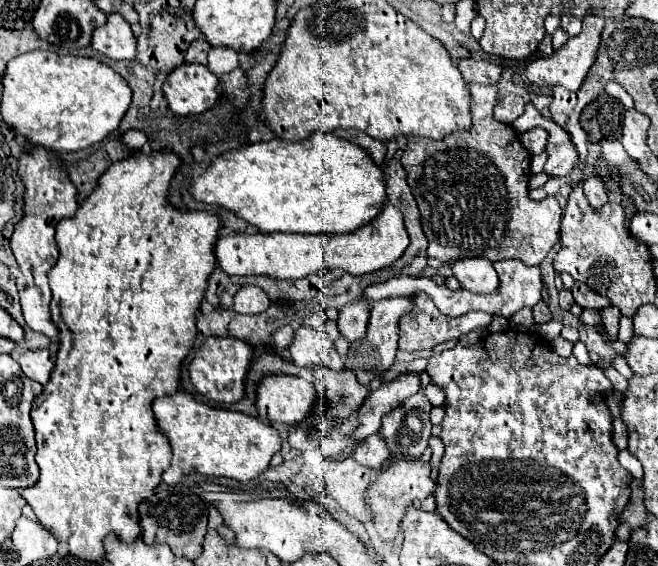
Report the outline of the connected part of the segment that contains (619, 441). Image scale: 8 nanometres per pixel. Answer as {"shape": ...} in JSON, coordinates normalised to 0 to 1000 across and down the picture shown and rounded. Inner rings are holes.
{"shape":[[[933,740],[933,783],[939,793],[951,793],[951,779],[954,779],[954,765],[951,765],[951,751],[945,740]]]}

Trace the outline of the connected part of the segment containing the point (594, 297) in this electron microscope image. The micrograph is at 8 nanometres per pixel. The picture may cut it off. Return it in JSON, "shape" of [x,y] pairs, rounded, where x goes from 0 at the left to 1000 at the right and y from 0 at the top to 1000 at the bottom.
{"shape":[[[872,500],[869,507],[869,521],[872,521],[872,532],[884,542],[884,546],[921,546],[927,535],[924,525],[915,525],[912,518],[894,511],[894,504],[888,500]]]}

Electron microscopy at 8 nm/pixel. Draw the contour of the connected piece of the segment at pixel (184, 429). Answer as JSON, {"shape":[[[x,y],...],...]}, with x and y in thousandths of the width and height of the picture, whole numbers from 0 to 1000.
{"shape":[[[277,687],[264,701],[234,705],[231,724],[240,761],[249,772],[255,772],[258,790],[261,790],[261,818],[246,839],[246,846],[255,857],[274,853],[289,836],[304,836],[304,839],[316,839],[316,843],[347,843],[347,846],[359,846],[374,857],[407,829],[413,804],[422,800],[429,790],[422,761],[416,754],[410,754],[407,747],[395,744],[392,737],[380,737],[365,726],[337,726],[337,723],[316,719],[316,716],[298,708],[292,698],[286,698]]]}

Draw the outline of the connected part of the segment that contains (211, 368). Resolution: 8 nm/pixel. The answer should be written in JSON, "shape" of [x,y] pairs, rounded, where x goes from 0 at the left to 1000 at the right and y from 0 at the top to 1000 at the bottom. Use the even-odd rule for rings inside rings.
{"shape":[[[316,595],[286,645],[289,677],[298,691],[331,712],[359,712],[371,701],[371,670],[383,648],[389,620],[380,606],[356,595]]]}

